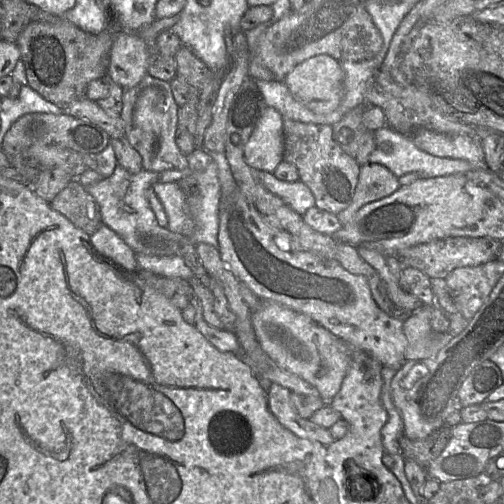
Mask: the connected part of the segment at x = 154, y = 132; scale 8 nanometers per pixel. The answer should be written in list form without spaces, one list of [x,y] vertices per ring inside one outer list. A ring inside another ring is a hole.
[[[148,73],[136,86],[124,90],[120,117],[124,121],[125,137],[142,158],[142,169],[162,172],[187,168],[187,156],[181,153],[175,141],[178,107],[170,82]]]

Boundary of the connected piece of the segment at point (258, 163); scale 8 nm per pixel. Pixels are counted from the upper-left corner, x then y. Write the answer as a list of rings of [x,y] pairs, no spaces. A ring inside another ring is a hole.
[[[267,107],[244,147],[244,159],[255,170],[274,173],[284,160],[282,115]]]

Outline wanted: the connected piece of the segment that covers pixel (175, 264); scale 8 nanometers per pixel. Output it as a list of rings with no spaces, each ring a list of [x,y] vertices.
[[[136,253],[135,256],[138,269],[149,270],[157,275],[186,281],[194,277],[193,272],[180,255],[149,256]]]

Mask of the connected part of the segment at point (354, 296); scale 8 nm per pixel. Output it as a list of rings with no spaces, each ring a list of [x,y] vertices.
[[[237,189],[232,192],[230,195],[221,197],[220,207],[219,207],[219,232],[218,232],[218,250],[220,256],[224,263],[228,266],[228,268],[233,272],[233,274],[242,281],[258,298],[262,301],[272,301],[277,302],[281,305],[284,305],[292,310],[300,312],[309,316],[316,323],[323,326],[327,330],[329,330],[332,334],[338,336],[343,341],[345,341],[349,346],[354,346],[358,349],[361,349],[368,354],[370,354],[373,358],[378,360],[383,367],[389,367],[395,370],[398,370],[405,360],[405,350],[407,348],[407,339],[403,332],[403,323],[402,321],[392,318],[388,316],[385,312],[383,312],[376,302],[374,301],[371,291],[368,285],[366,278],[362,275],[355,275],[348,271],[346,271],[342,265],[337,260],[327,260],[321,258],[317,254],[303,248],[299,242],[290,234],[282,229],[278,229],[274,225],[272,225],[266,218],[261,215],[257,209],[252,206],[244,194]]]

